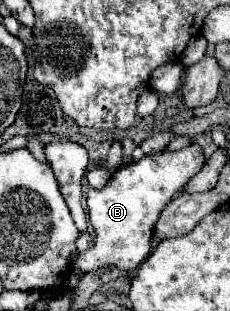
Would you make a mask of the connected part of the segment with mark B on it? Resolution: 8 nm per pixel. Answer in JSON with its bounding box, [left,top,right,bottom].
[74,143,206,273]

